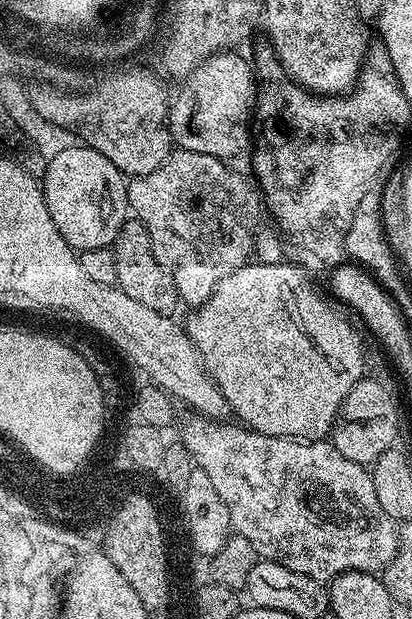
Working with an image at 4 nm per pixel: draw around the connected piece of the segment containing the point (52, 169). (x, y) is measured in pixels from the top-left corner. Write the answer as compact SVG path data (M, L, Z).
M74 145L47 158L47 171L41 179L45 202L53 216L53 224L57 224L57 232L61 232L72 250L105 248L114 243L117 232L121 232L129 217L128 179L92 146Z

